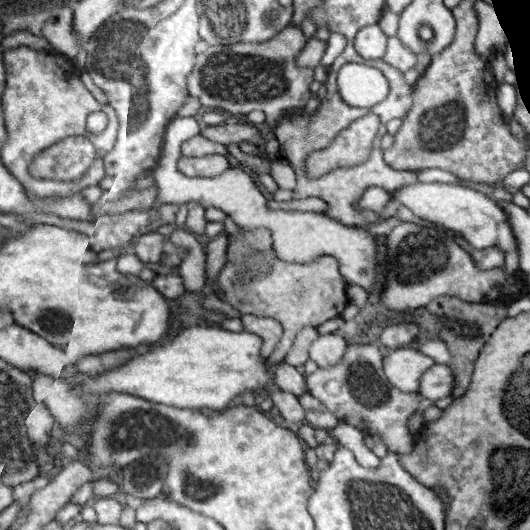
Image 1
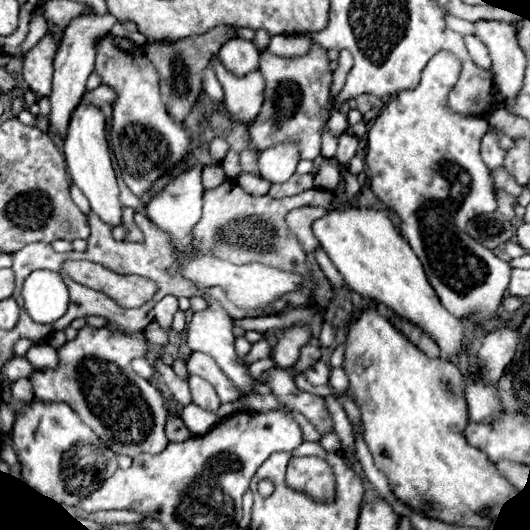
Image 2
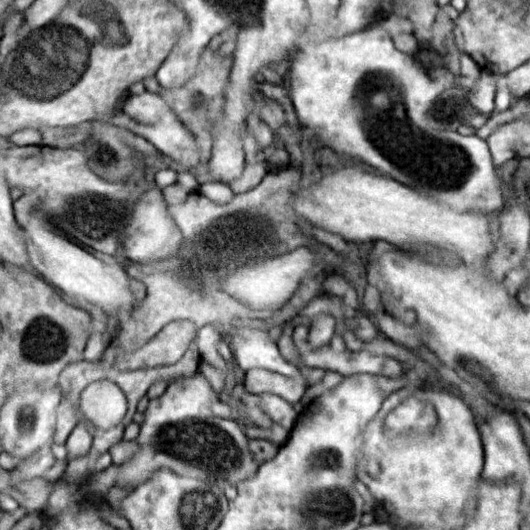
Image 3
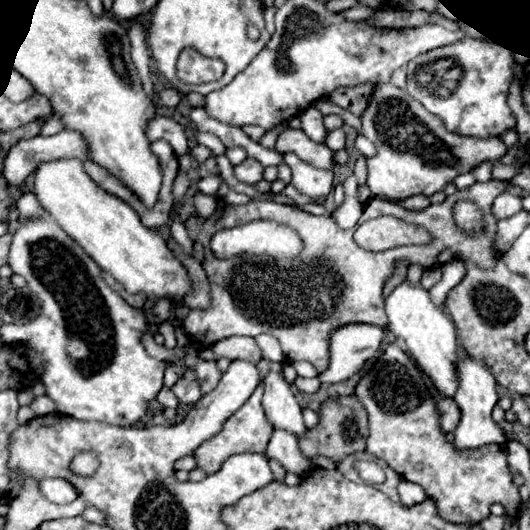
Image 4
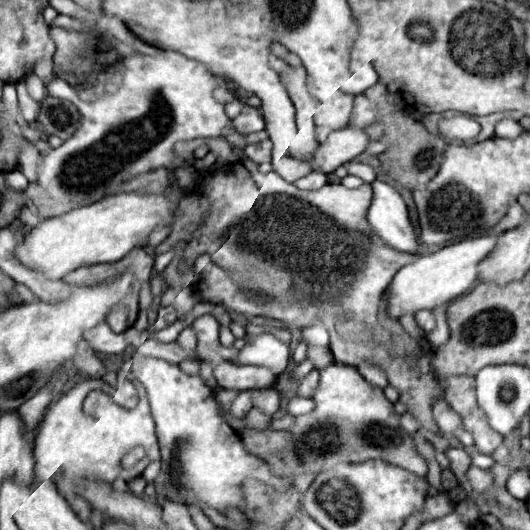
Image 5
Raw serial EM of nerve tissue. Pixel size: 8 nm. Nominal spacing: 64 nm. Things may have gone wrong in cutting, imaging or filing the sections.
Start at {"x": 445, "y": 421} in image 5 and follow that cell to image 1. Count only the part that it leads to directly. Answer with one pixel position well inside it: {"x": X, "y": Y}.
{"x": 370, "y": 43}

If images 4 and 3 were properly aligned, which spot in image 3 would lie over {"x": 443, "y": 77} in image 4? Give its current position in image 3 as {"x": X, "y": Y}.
{"x": 194, "y": 509}

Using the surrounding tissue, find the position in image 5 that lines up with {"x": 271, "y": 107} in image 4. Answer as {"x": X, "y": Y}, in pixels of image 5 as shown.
{"x": 195, "y": 398}

